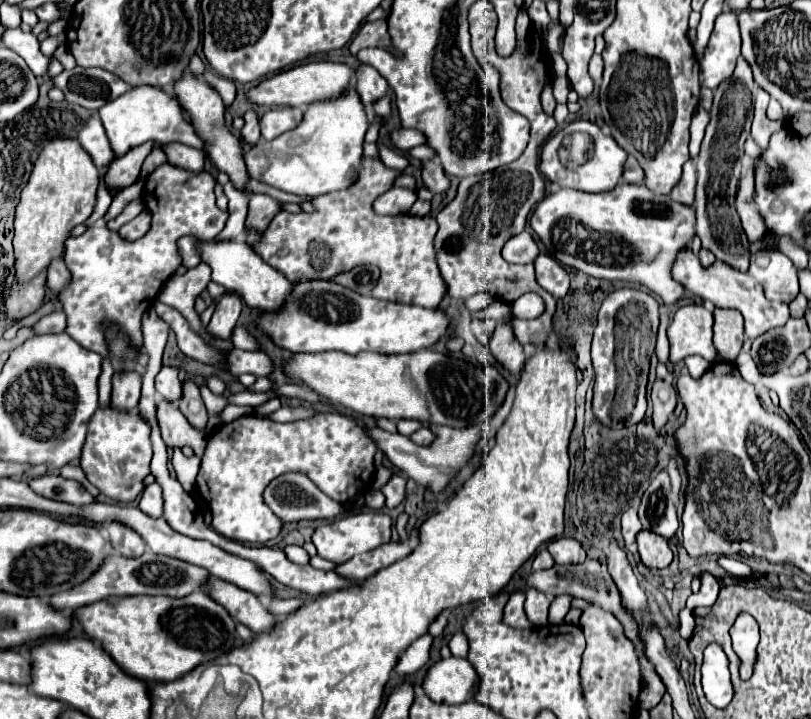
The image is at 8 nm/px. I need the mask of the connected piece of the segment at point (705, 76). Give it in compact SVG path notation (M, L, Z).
M722 11L716 17L716 25L710 35L704 59L699 62L700 85L716 89L726 77L732 75L738 55L740 55L738 15L734 11Z

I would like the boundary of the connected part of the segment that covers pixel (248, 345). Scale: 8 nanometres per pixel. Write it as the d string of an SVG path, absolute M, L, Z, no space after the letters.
M238 325L238 327L234 329L234 333L232 333L232 343L234 343L236 347L240 347L240 349L260 351L260 343L258 343L258 339L256 339L246 327L242 327L242 325Z

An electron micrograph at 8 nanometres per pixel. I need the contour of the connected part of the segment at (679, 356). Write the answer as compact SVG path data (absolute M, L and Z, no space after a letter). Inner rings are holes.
M702 305L680 307L668 327L668 341L672 363L680 363L690 355L714 361L716 349L712 345L712 311Z

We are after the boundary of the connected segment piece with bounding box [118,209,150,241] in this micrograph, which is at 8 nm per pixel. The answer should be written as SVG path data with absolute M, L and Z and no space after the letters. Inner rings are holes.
M144 209L136 219L132 219L130 223L126 223L118 233L122 239L126 241L136 241L142 235L146 235L146 231L150 229L150 213Z

